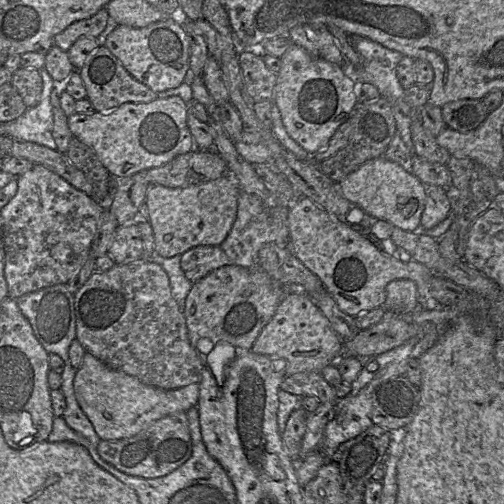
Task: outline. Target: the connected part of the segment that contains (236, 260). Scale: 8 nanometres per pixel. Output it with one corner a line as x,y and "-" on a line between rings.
241,191
238,197
237,216
225,240
219,245
197,246
184,252
180,259
184,275
190,282
195,283
225,265
260,268
258,253
265,244
274,243
280,248
289,248
290,207
288,204
277,204
268,209
260,197

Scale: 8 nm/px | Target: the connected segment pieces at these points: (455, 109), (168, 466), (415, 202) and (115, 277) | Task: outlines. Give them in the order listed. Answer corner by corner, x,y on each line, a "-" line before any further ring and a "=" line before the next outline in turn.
480,99
451,101
441,108
446,127
461,133
476,129
489,114
=
186,412
167,415
138,434
121,440
101,440
97,445
100,457
130,476
157,478
165,476
185,463
192,454
192,440
=
380,156
365,162
338,184
343,196
369,216
408,232
419,227
426,202
425,185
399,164
=
150,257
127,264
114,264
105,272
94,272
74,294
76,340
86,352
109,367
138,378
144,384
174,390
199,383
203,364
191,345
183,312
172,296
169,279
161,265

